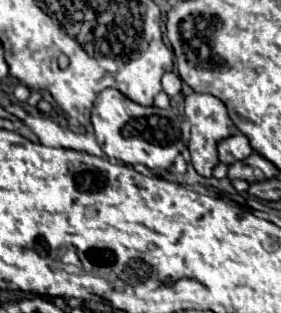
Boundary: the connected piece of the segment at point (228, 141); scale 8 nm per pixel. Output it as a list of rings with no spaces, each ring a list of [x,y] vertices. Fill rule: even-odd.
[[[235,134],[235,136],[223,138],[221,142],[217,142],[217,152],[219,152],[219,162],[231,164],[237,160],[245,160],[253,152],[253,148],[251,148],[247,136]]]

